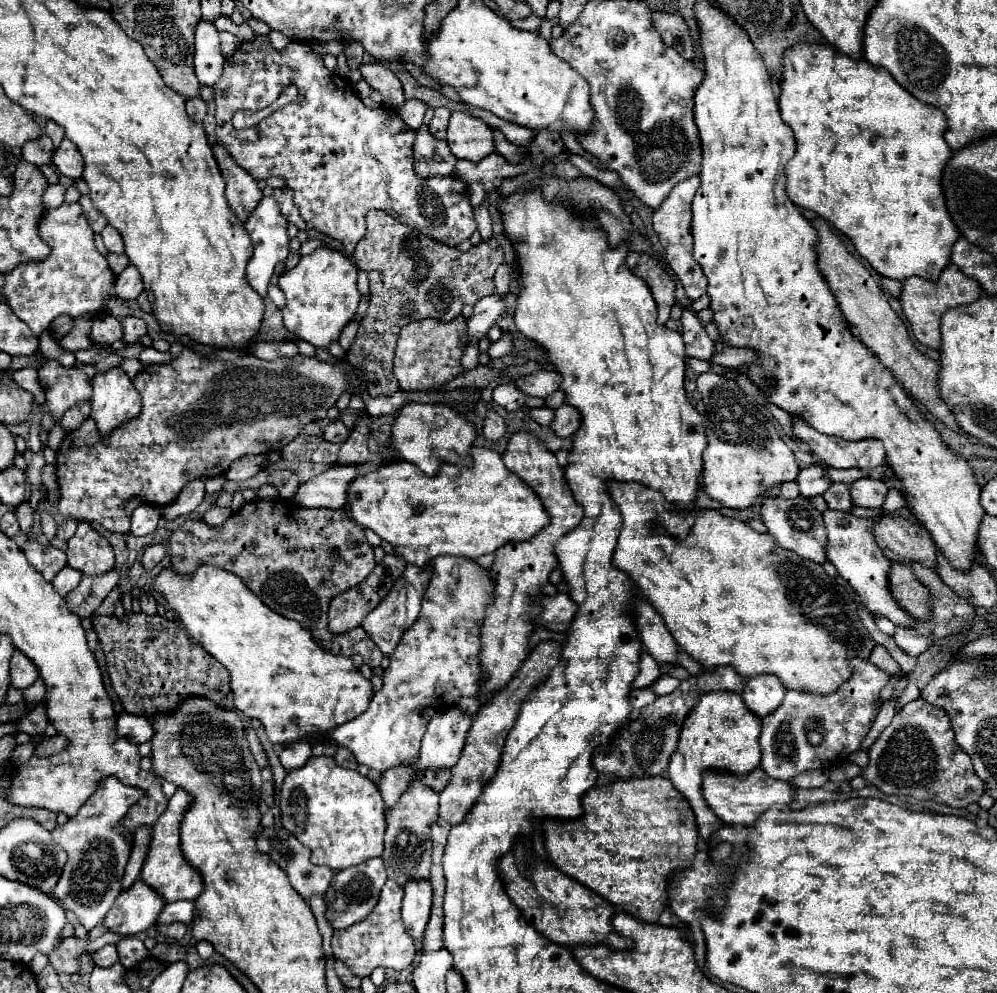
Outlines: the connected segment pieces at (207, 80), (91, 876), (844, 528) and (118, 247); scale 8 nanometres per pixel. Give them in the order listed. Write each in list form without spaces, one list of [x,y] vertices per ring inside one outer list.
[[[199,21],[195,29],[195,75],[201,85],[213,87],[223,75],[223,55],[219,49],[219,31],[213,23]]]
[[[115,777],[101,779],[95,793],[85,801],[77,815],[51,831],[55,843],[59,843],[63,851],[67,851],[67,867],[63,867],[63,875],[59,877],[53,893],[63,903],[63,907],[79,917],[81,925],[87,931],[91,931],[105,919],[107,911],[121,891],[123,871],[131,855],[131,837],[121,821],[141,797],[143,791],[119,783],[119,779]]]
[[[827,509],[823,513],[823,523],[825,523],[825,531],[827,531],[827,561],[831,561],[837,569],[837,573],[857,591],[857,595],[867,605],[867,609],[873,615],[889,617],[895,625],[911,627],[913,617],[909,617],[905,611],[901,611],[889,593],[887,573],[889,573],[891,561],[883,555],[883,551],[877,547],[877,543],[873,539],[871,519],[859,519],[845,511]]]
[[[107,225],[107,227],[101,231],[101,237],[103,237],[105,247],[107,247],[111,253],[123,253],[123,239],[121,239],[119,231],[115,231],[111,225]]]

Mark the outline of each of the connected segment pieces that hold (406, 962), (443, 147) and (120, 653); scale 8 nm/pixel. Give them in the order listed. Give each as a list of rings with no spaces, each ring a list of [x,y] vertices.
[[[389,879],[389,881],[383,885],[383,889],[381,889],[381,899],[379,899],[375,911],[373,911],[367,919],[355,923],[355,925],[351,925],[351,927],[347,927],[347,929],[343,929],[343,931],[335,931],[333,943],[331,943],[331,945],[333,945],[333,955],[335,955],[337,959],[345,961],[347,967],[349,967],[357,977],[371,975],[371,971],[373,971],[375,967],[385,967],[385,969],[391,967],[391,969],[395,969],[395,971],[403,971],[403,969],[407,969],[407,967],[413,963],[417,951],[415,951],[413,939],[407,935],[407,931],[405,931],[405,927],[403,927],[403,921],[401,921],[401,899],[403,899],[403,889],[401,889],[395,881]]]
[[[427,125],[417,129],[413,157],[415,157],[417,175],[429,177],[429,175],[453,175],[455,173],[457,159],[455,155],[451,155],[447,141],[433,137]]]
[[[131,612],[129,619],[124,617],[119,620],[114,616],[103,617],[103,615],[93,617],[93,629],[105,651],[111,685],[119,695],[123,709],[133,715],[149,717],[157,711],[173,711],[179,705],[179,699],[187,695],[203,695],[219,705],[229,691],[229,671],[213,655],[203,651],[199,643],[187,639],[189,635],[179,623],[169,623],[161,615],[143,615],[143,612],[135,615]]]

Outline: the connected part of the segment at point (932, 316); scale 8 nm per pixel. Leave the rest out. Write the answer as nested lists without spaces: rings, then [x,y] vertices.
[[[949,263],[937,281],[931,281],[931,279],[923,279],[923,277],[909,277],[905,279],[903,283],[903,289],[901,289],[901,295],[899,295],[899,301],[901,301],[901,307],[903,307],[903,313],[905,317],[909,319],[911,323],[911,329],[917,337],[919,343],[923,343],[925,347],[933,347],[933,349],[939,349],[939,343],[941,343],[941,331],[939,331],[939,323],[941,323],[941,315],[951,309],[951,307],[957,307],[957,305],[963,305],[963,303],[971,303],[975,301],[977,297],[981,295],[981,287],[975,279],[963,275],[959,271],[959,267],[955,267],[953,263]]]

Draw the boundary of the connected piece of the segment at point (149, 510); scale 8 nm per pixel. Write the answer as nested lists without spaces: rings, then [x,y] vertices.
[[[141,503],[133,513],[131,513],[131,533],[133,535],[149,535],[155,531],[157,521],[161,519],[161,511],[155,505]]]

